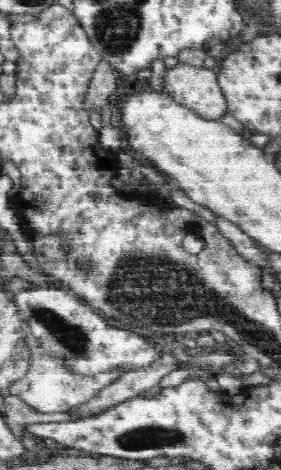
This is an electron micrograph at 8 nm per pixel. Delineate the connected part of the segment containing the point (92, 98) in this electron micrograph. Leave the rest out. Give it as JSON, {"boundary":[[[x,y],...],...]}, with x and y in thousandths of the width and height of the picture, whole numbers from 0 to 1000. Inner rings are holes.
{"boundary":[[[359,128],[327,160],[313,196],[299,209],[299,234],[313,247],[331,234],[352,234],[384,217],[384,206],[413,191],[413,153],[384,132]]]}

